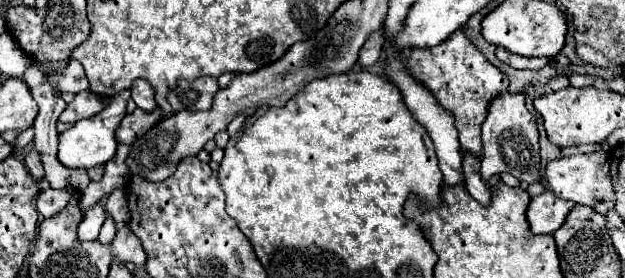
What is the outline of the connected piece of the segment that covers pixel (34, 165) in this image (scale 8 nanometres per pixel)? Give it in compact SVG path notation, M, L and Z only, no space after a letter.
M29 151L29 153L25 155L25 165L27 165L27 169L29 169L29 173L31 173L33 177L37 177L37 179L43 177L43 165L41 165L41 161L39 161L37 151Z

